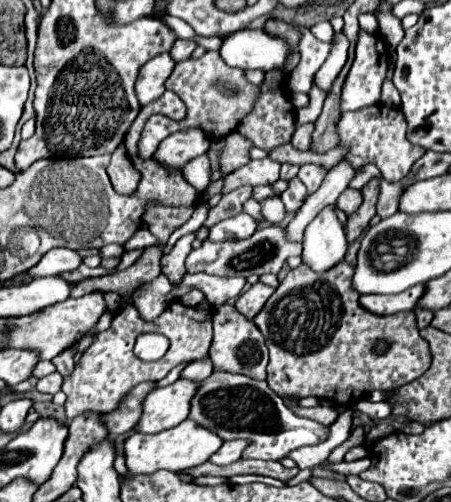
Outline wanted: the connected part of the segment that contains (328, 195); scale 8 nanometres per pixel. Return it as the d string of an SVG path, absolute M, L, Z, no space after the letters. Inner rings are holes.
M340 161L336 167L332 167L328 171L326 179L322 181L320 189L304 201L300 213L296 213L296 217L288 223L288 227L286 227L288 235L292 239L296 239L298 243L302 243L302 233L304 233L306 225L314 219L314 215L318 215L318 211L322 211L322 207L336 203L338 195L348 187L352 177L354 177L354 169L350 167L350 163Z

